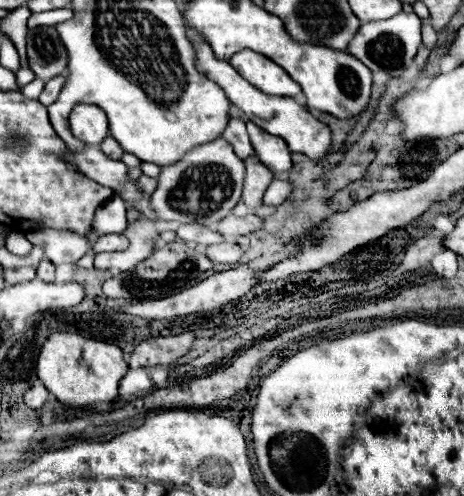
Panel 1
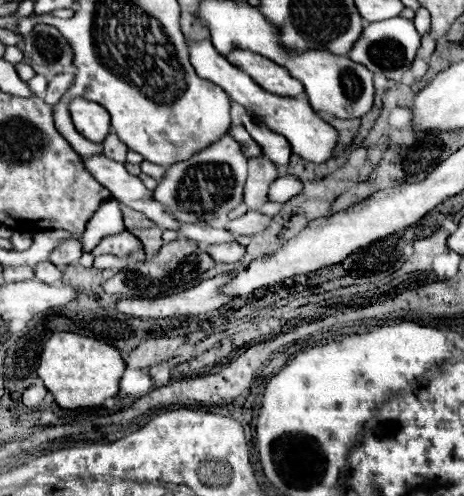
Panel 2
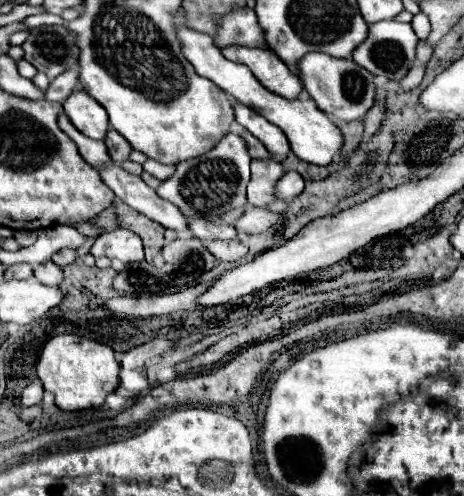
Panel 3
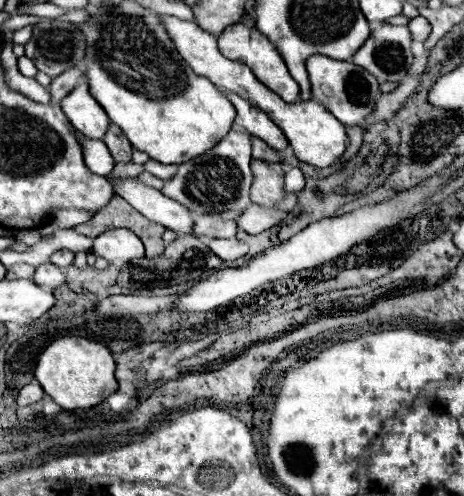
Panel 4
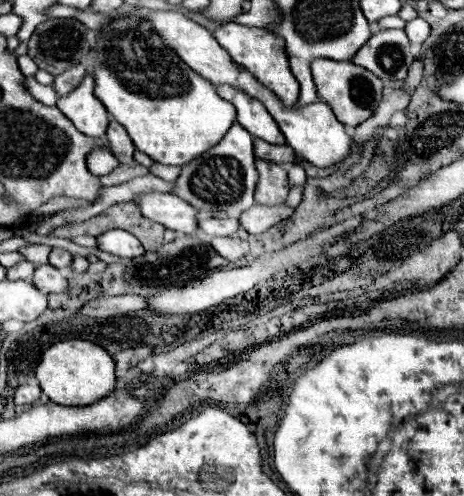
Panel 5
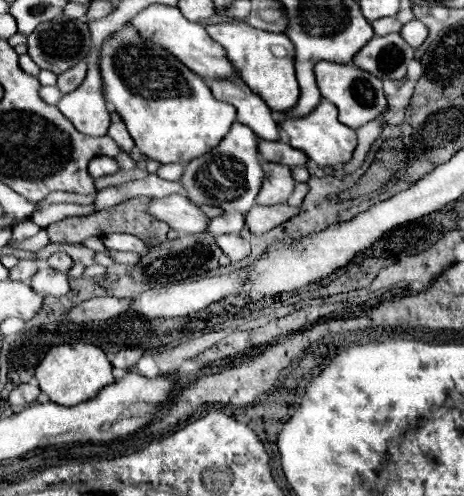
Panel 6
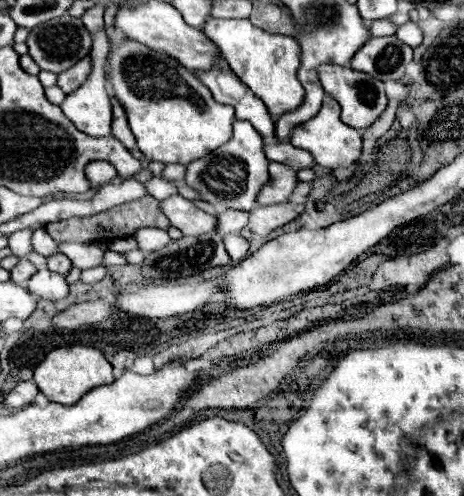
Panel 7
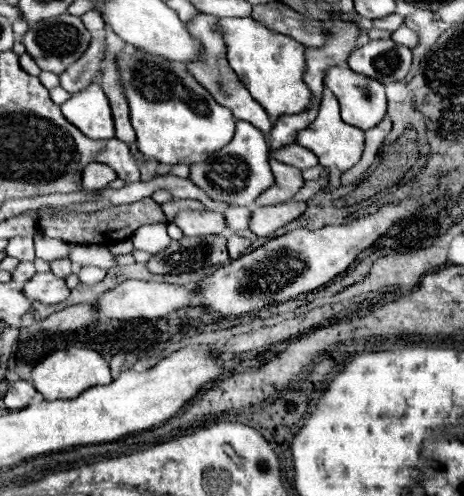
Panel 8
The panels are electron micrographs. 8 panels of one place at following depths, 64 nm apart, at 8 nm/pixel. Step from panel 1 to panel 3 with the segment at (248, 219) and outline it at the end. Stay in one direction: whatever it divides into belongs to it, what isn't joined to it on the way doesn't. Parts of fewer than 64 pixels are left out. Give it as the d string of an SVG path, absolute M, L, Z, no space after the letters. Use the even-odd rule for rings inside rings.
M248 208L236 222L232 222L232 226L238 232L262 234L270 226L274 226L280 218L282 218L282 214L274 214L274 212L268 212L268 210L262 210L262 208Z

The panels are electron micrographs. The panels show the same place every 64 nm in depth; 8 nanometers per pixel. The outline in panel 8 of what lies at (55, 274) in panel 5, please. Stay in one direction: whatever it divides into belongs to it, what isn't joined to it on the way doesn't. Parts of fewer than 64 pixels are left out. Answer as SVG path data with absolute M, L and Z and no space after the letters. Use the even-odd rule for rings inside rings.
M38 272L22 286L22 290L30 300L38 300L44 304L58 304L70 296L66 280L52 276L52 272Z

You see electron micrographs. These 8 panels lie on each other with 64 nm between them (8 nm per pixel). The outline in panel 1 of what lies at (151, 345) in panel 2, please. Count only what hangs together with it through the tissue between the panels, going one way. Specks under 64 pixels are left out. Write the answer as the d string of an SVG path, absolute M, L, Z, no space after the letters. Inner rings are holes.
M184 332L180 336L168 336L168 338L144 340L134 348L128 364L130 364L130 368L172 364L174 360L188 354L194 340L196 340L194 332Z

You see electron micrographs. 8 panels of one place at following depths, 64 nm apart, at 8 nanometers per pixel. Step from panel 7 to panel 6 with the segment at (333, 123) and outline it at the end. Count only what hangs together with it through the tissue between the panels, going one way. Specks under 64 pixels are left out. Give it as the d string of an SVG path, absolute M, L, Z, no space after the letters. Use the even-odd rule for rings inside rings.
M322 100L304 118L286 118L286 116L280 116L278 118L278 124L284 130L284 134L288 136L290 146L296 148L296 150L302 150L318 166L324 166L326 168L326 166L346 164L346 162L350 162L350 158L354 154L354 148L356 148L356 132L352 128L344 126L342 122L338 122L338 110L328 100Z

